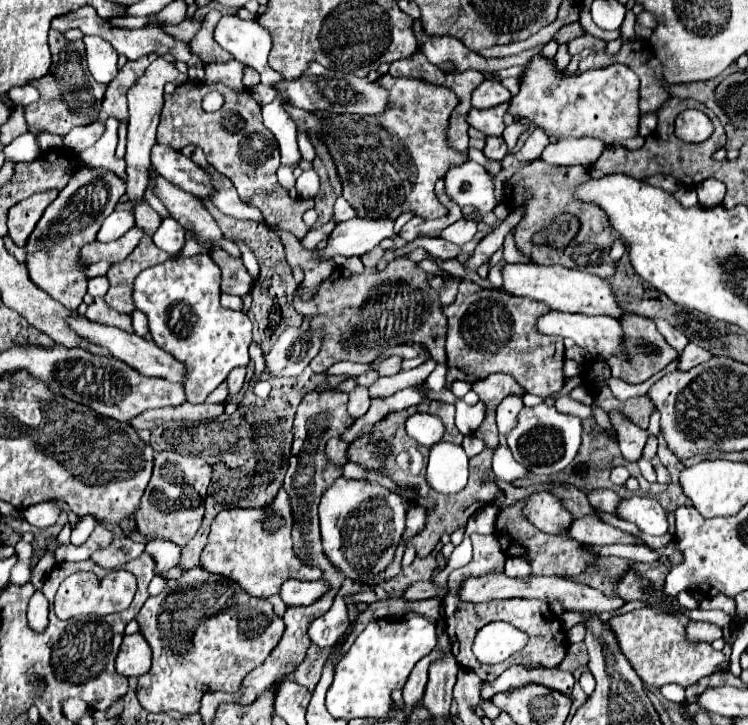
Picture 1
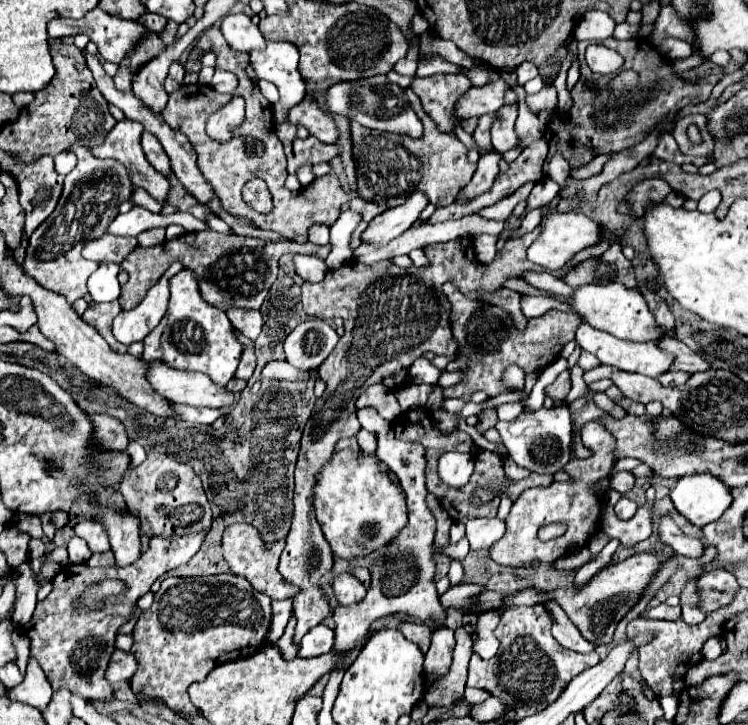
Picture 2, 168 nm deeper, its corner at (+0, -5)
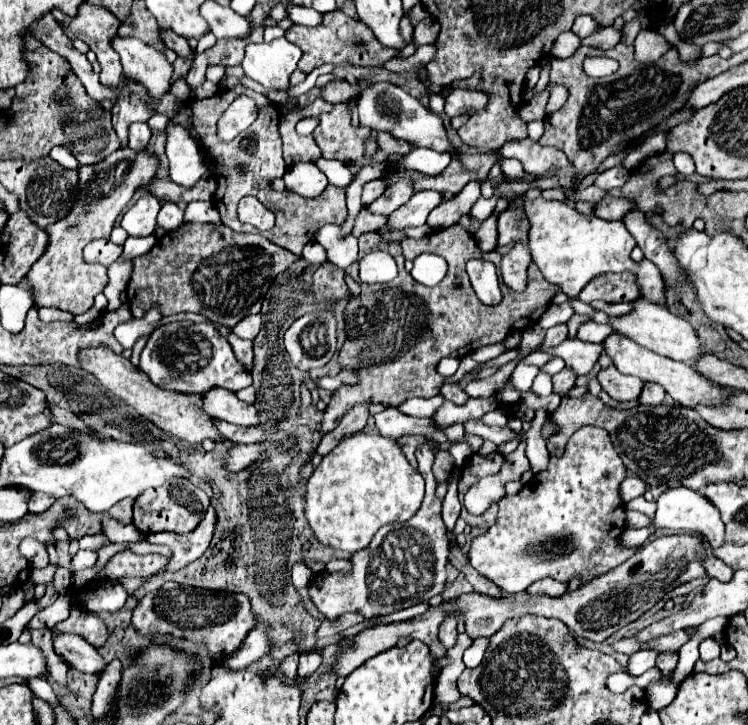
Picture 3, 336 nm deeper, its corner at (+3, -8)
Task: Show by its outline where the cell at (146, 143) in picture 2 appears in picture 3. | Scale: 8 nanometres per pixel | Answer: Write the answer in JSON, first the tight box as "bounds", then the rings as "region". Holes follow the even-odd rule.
{"bounds":[128,124,152,152],"region":[[[132,124],[130,126],[130,144],[128,146],[136,152],[142,152],[142,150],[148,148],[150,138],[152,138],[152,132],[150,132],[148,124]]]}

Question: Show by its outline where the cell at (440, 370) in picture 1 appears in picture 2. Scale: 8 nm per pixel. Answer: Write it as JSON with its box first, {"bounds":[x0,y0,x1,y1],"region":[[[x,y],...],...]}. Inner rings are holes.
{"bounds":[395,385,431,411],"region":[[[407,385],[405,389],[399,389],[395,393],[399,405],[401,405],[401,411],[413,411],[413,409],[419,409],[419,407],[425,407],[427,403],[427,397],[431,393],[431,385]]]}

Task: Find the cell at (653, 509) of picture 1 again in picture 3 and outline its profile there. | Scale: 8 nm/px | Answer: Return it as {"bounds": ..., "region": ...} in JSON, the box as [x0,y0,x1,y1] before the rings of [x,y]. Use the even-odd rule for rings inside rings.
{"bounds":[702,554,732,580],"region":[[[708,554],[704,560],[702,560],[702,566],[706,568],[708,576],[710,578],[718,578],[718,580],[730,580],[732,576],[732,568],[728,564],[724,564],[720,558],[716,558],[714,554]]]}

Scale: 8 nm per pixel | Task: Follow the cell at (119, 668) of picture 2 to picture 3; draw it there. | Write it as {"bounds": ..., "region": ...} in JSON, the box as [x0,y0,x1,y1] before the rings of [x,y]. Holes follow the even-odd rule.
{"bounds":[52,634,106,674],"region":[[[62,634],[52,636],[54,650],[62,654],[76,670],[86,674],[102,674],[106,668],[104,658],[98,654],[98,650],[74,634]]]}

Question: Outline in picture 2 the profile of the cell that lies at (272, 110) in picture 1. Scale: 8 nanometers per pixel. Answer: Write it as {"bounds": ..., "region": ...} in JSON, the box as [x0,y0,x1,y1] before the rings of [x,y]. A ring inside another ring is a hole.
{"bounds":[249,41,307,127],"region":[[[267,41],[265,49],[255,49],[249,53],[249,61],[259,79],[271,81],[281,93],[279,103],[273,105],[275,125],[279,127],[287,121],[287,109],[297,105],[307,91],[307,83],[297,71],[299,49],[287,41]]]}

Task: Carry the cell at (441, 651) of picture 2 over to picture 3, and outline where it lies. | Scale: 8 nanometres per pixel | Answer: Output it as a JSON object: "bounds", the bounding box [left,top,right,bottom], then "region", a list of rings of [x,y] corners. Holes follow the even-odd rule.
{"bounds":[438,618,456,650],"region":[[[448,618],[448,620],[442,622],[440,632],[438,632],[438,638],[440,638],[440,644],[446,650],[456,644],[456,618]]]}

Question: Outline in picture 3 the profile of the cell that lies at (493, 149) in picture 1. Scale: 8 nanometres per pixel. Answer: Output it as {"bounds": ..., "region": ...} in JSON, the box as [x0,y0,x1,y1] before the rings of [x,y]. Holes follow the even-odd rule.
{"bounds":[428,182,480,228],"region":[[[468,182],[458,196],[452,196],[450,200],[444,200],[442,204],[438,204],[430,216],[428,216],[428,226],[432,228],[448,228],[452,224],[458,224],[460,218],[464,214],[470,214],[472,206],[476,204],[476,200],[480,198],[480,184],[478,182]]]}

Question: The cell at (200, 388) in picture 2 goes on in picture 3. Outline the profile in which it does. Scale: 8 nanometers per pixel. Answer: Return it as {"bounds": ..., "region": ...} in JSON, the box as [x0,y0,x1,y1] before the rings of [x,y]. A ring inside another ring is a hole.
{"bounds":[200,388,260,426],"region":[[[210,388],[200,396],[202,396],[202,410],[212,418],[220,418],[240,426],[256,426],[260,422],[256,408],[252,404],[238,400],[236,394],[226,388]]]}

